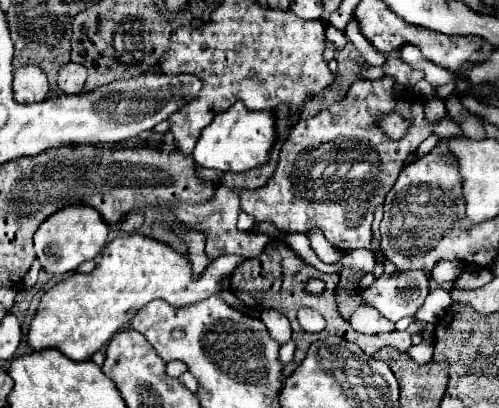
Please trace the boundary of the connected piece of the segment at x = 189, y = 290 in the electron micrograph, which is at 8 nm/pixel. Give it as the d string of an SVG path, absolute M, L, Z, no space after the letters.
M123 235L123 237L117 237L117 239L113 239L113 241L109 241L105 245L105 249L101 253L101 259L97 261L97 267L89 275L75 273L67 281L57 283L53 289L49 289L41 297L37 313L35 313L35 317L33 317L31 325L29 325L27 345L31 347L31 351L43 351L43 349L55 349L57 347L57 351L61 351L63 355L67 355L73 361L91 359L93 353L97 353L101 347L105 347L111 341L111 337L117 331L121 331L133 319L133 313L137 313L143 305L147 305L153 299L163 299L169 305L179 309L179 307L189 307L189 305L193 305L193 303L197 303L201 299L207 299L211 295L219 295L231 307L247 311L247 307L243 307L239 303L239 299L231 291L221 289L221 281L225 277L229 277L231 271L241 261L243 261L243 257L239 257L239 255L235 255L235 257L233 255L217 257L215 261L209 263L207 271L199 279L193 279L189 259L185 255L173 251L165 243L159 243L159 241L155 241L151 237L143 237L143 235Z

